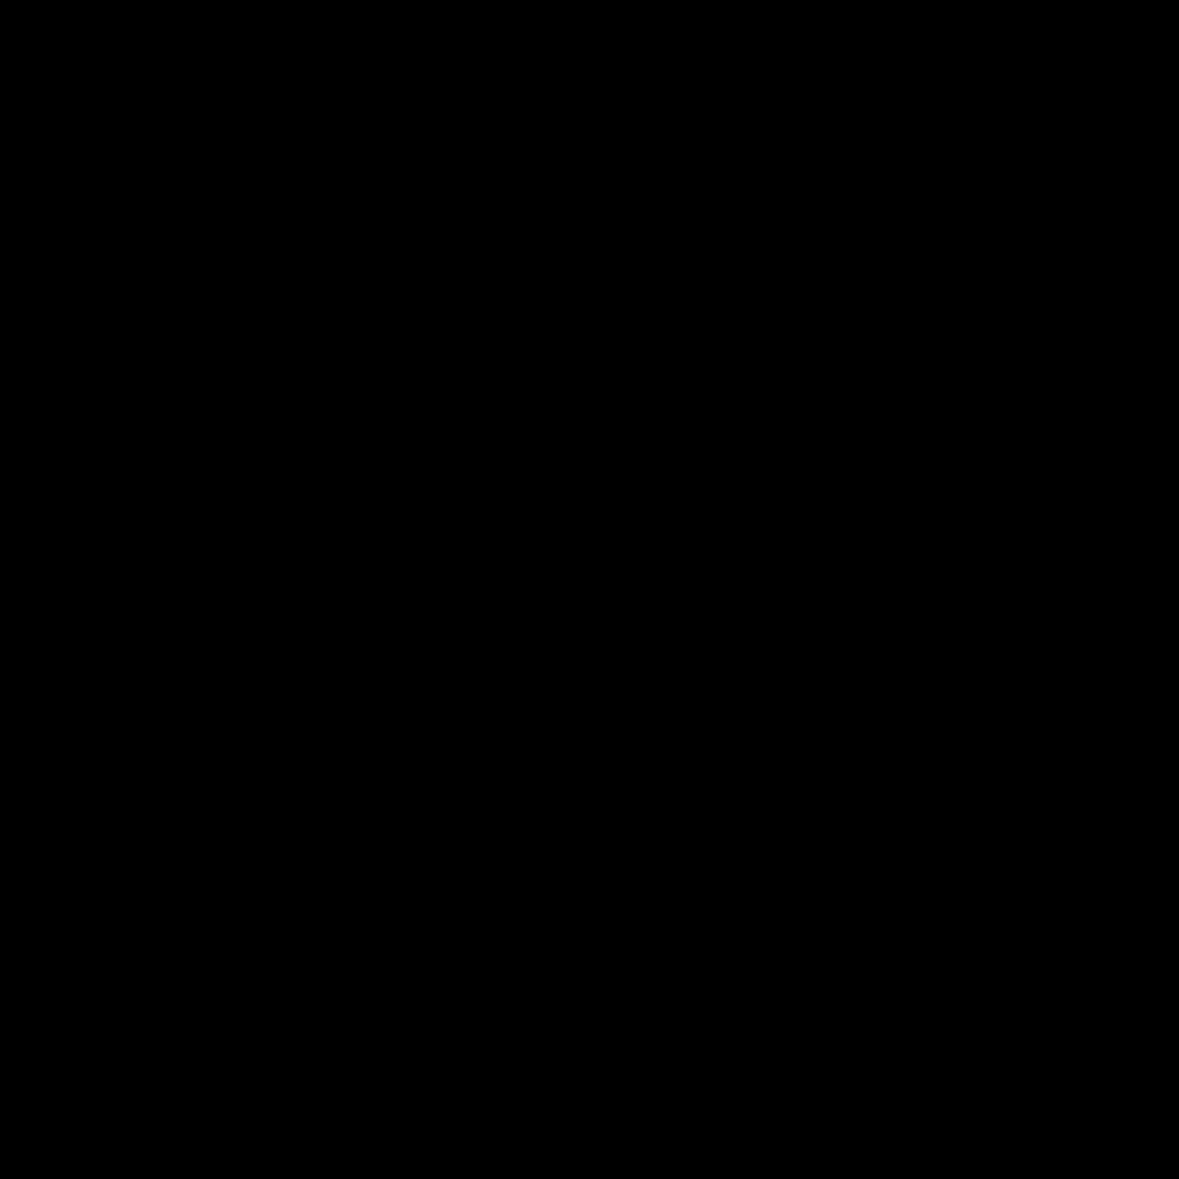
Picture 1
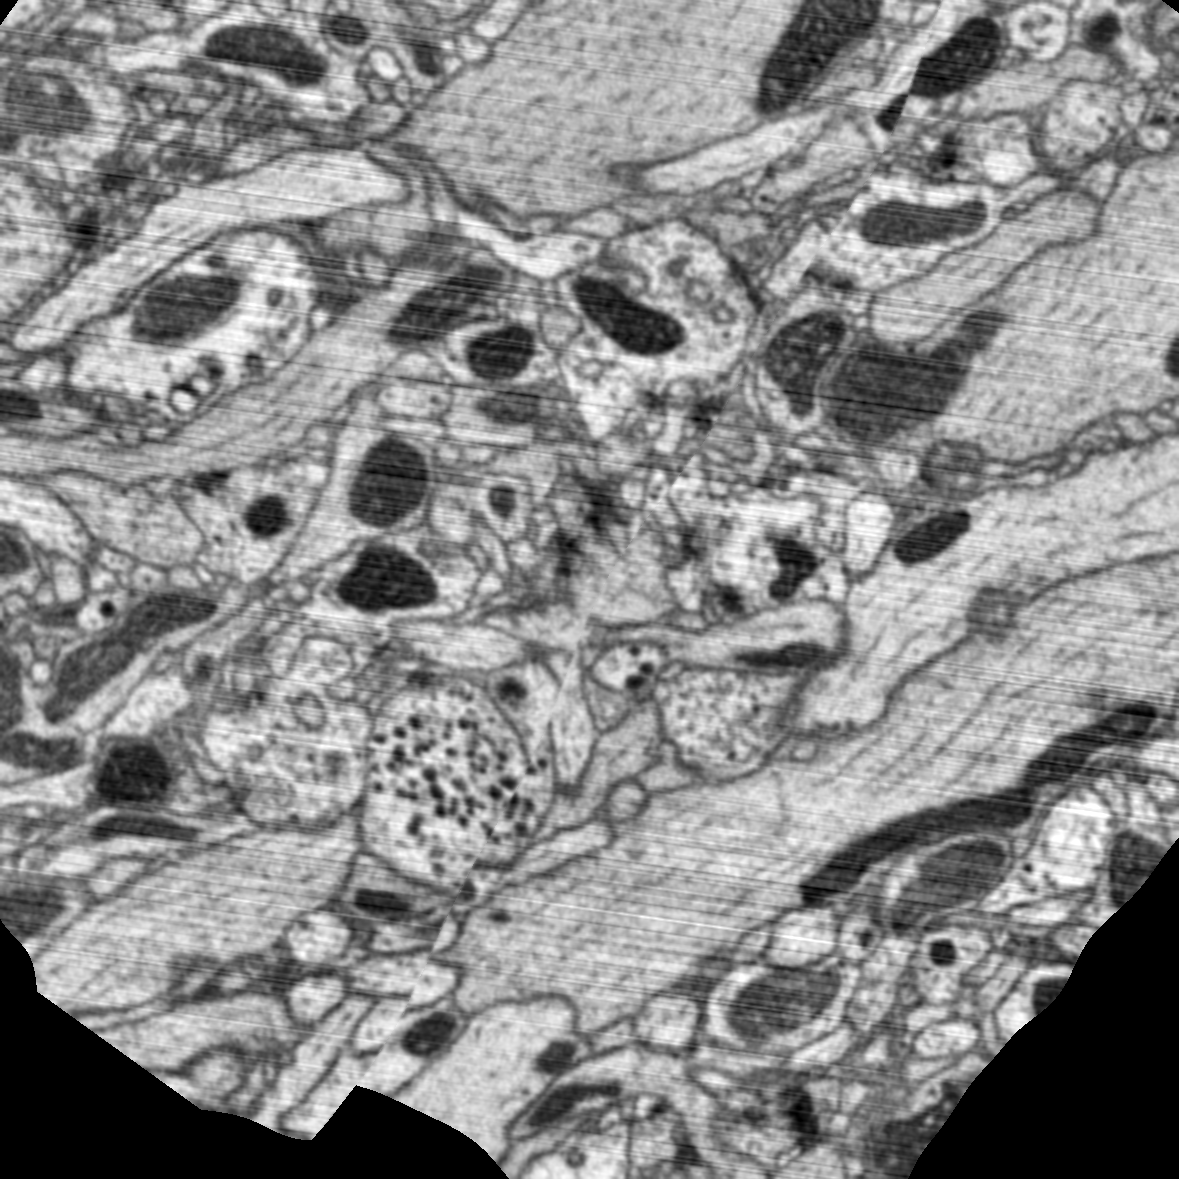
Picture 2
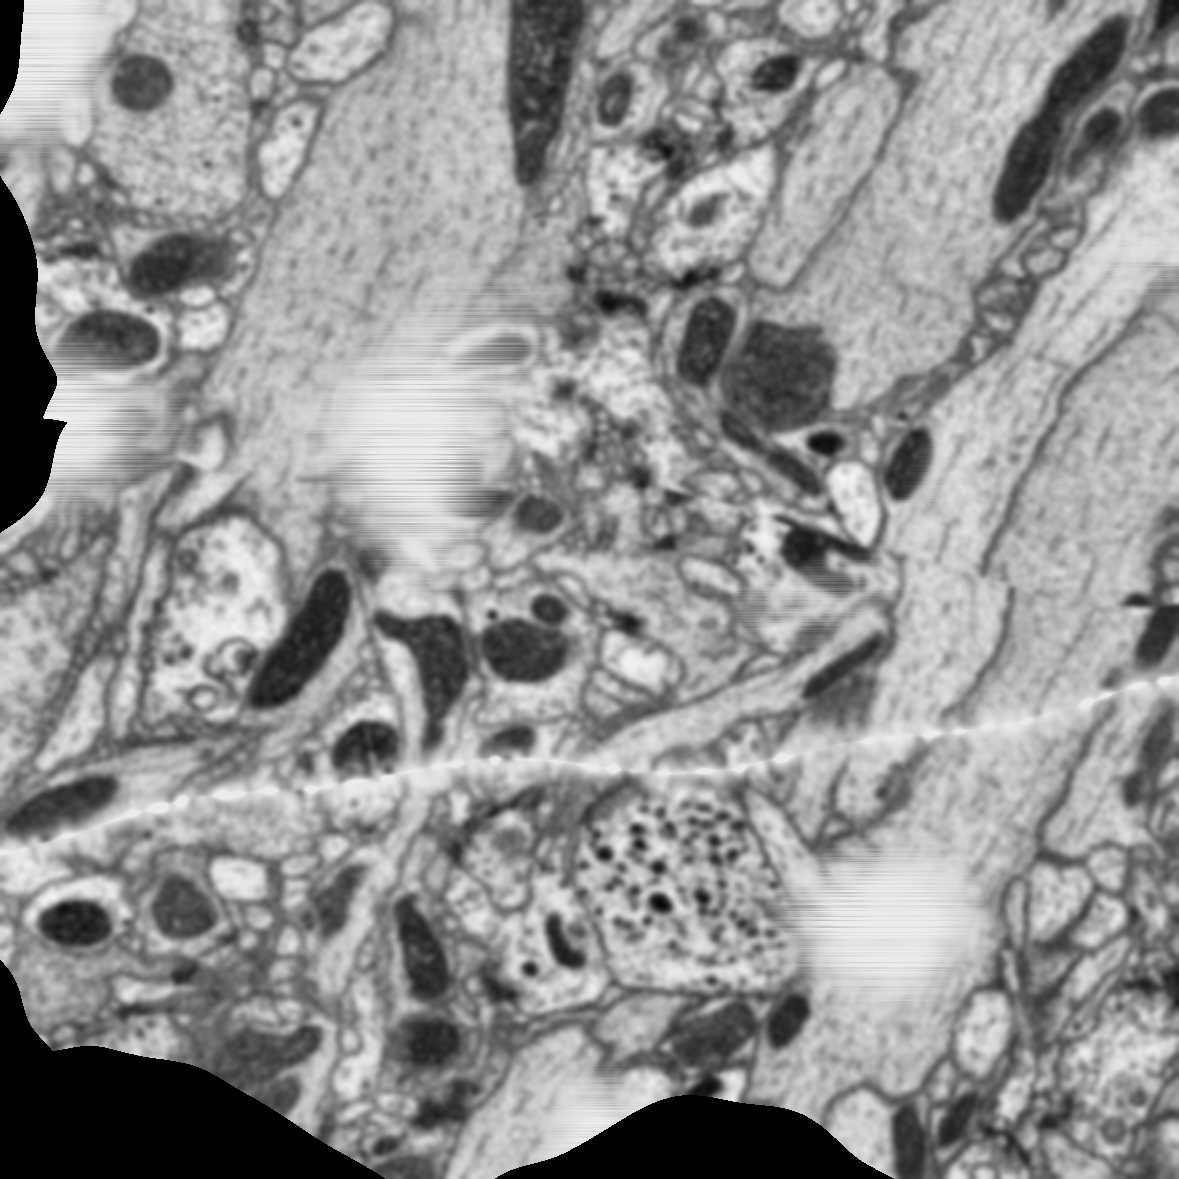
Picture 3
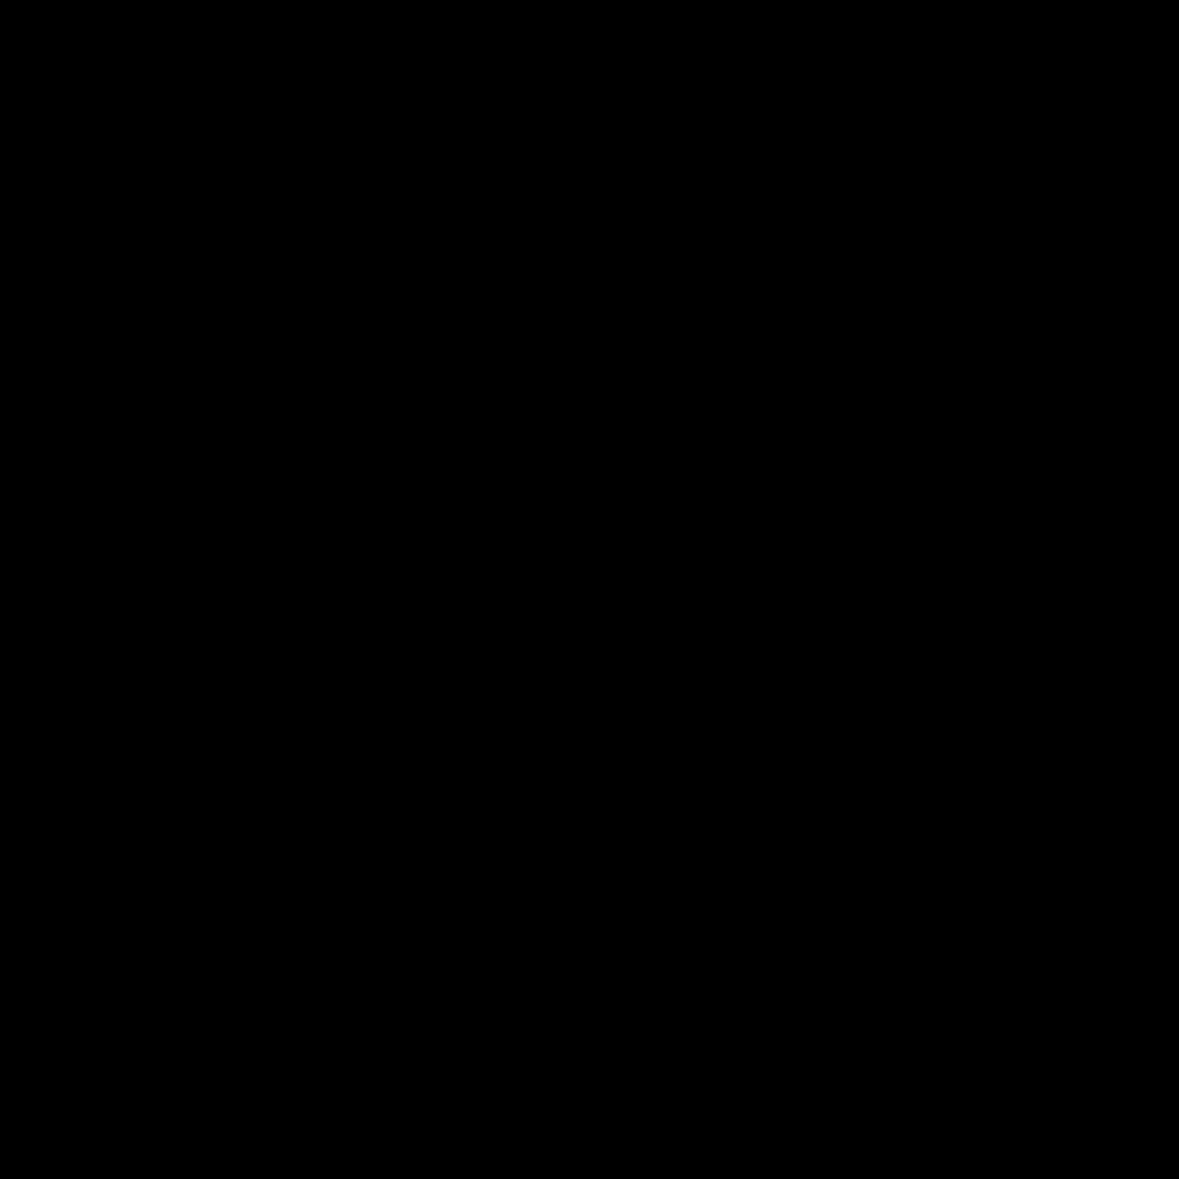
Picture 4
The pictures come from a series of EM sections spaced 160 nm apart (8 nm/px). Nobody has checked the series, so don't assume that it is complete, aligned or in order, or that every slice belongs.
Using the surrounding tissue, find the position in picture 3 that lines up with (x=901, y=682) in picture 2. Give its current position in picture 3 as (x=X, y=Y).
(x=991, y=599)

